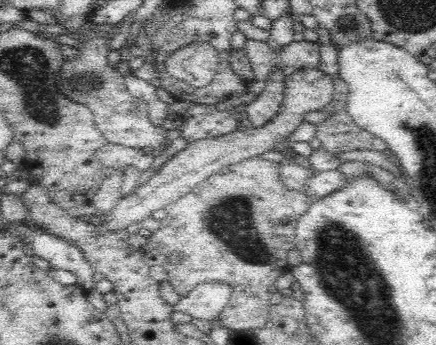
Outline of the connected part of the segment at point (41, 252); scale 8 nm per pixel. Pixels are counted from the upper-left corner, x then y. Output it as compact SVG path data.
M22 222L16 236L20 239L29 236L32 244L32 253L40 256L51 267L61 271L68 271L74 276L74 283L84 290L96 290L94 267L86 260L80 247L71 245L63 238L46 233L39 227Z

